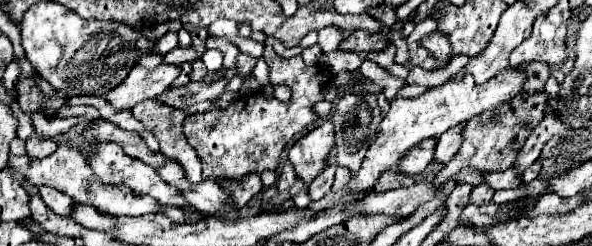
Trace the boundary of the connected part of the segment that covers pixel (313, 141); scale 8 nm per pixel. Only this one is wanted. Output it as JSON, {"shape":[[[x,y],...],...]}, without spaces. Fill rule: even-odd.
{"shape":[[[324,121],[290,147],[288,159],[294,165],[296,175],[306,185],[310,185],[326,169],[326,159],[332,147],[334,147],[334,125],[330,121]]]}

